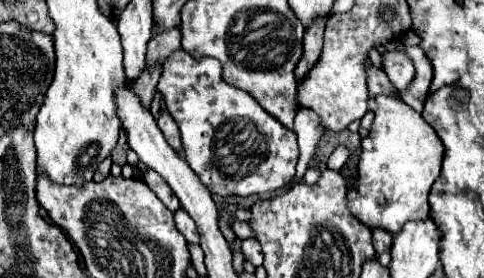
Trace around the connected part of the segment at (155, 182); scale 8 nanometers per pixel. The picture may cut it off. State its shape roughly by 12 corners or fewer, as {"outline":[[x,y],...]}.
{"outline":[[141,169],[147,187],[163,201],[169,211],[179,209],[179,199],[151,169]]}

